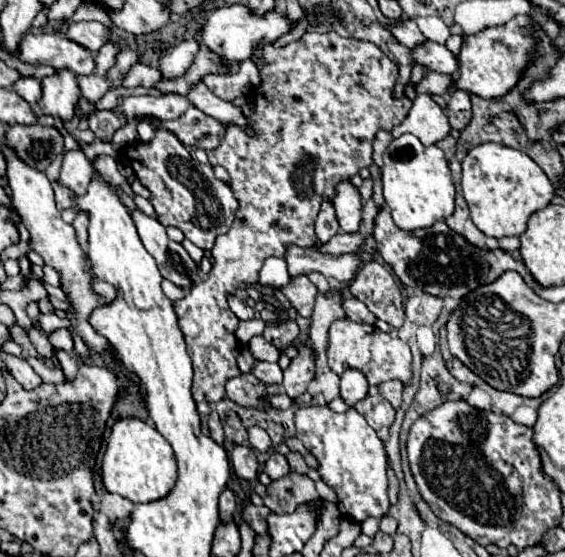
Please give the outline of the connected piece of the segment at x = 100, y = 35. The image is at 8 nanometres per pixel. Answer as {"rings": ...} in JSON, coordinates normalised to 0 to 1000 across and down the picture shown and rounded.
{"rings":[[[126,39],[115,65],[126,75],[143,79],[161,93],[172,93],[193,72],[193,50],[175,39]]]}

